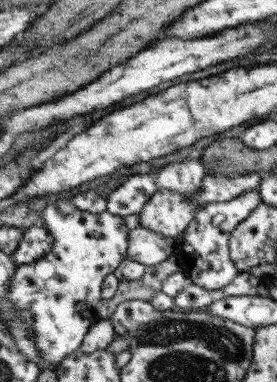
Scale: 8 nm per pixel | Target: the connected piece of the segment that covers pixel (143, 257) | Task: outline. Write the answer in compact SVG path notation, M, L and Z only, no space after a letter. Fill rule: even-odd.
M140 226L128 230L127 238L125 259L143 264L144 267L158 264L174 252L175 237L164 239Z

